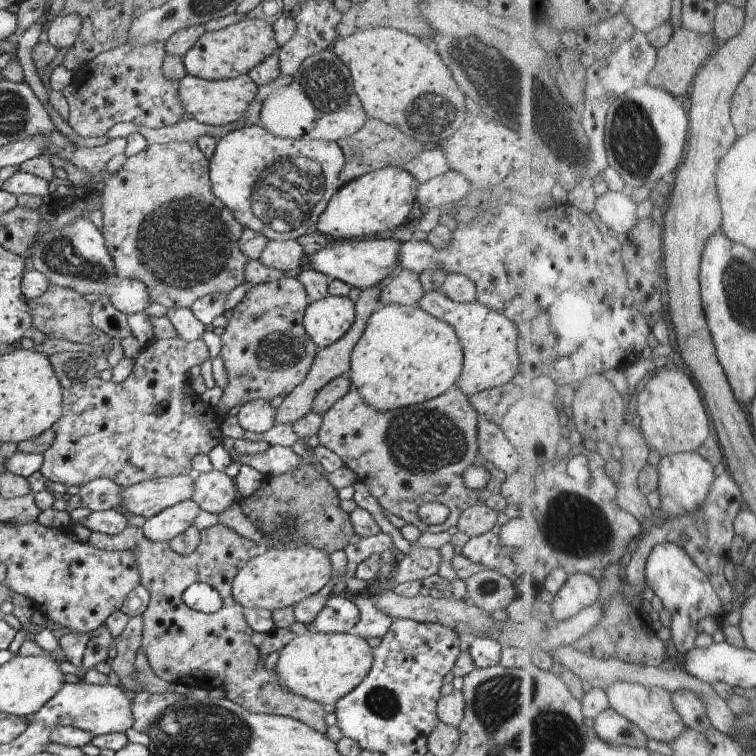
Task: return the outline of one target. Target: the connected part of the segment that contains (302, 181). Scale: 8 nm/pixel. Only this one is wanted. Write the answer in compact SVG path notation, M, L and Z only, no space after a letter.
M245 125L234 131L223 131L208 159L214 196L244 228L263 234L269 241L297 239L300 235L316 230L314 226L317 226L319 216L341 187L340 171L345 163L344 153L337 141L306 137L282 138L258 125Z

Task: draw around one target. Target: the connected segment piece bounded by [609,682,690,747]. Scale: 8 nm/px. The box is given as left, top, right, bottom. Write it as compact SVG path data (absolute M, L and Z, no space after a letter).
M620 682L609 690L612 707L626 718L630 718L634 724L638 724L651 739L666 742L670 747L673 747L690 728L676 706L674 693L662 686L647 687L645 684L633 682Z

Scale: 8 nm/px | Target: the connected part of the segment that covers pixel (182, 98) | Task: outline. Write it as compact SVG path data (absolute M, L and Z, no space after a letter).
M186 75L178 86L178 100L185 112L200 124L208 125L212 130L223 130L228 124L242 120L247 114L250 102L256 98L259 86L249 77L240 75L238 78L210 81L196 76Z

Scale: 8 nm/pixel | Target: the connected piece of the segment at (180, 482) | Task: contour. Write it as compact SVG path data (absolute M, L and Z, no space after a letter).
M192 472L184 476L147 480L128 488L122 487L121 511L129 516L134 514L144 518L156 516L165 508L191 499L194 482L196 482L196 474Z

